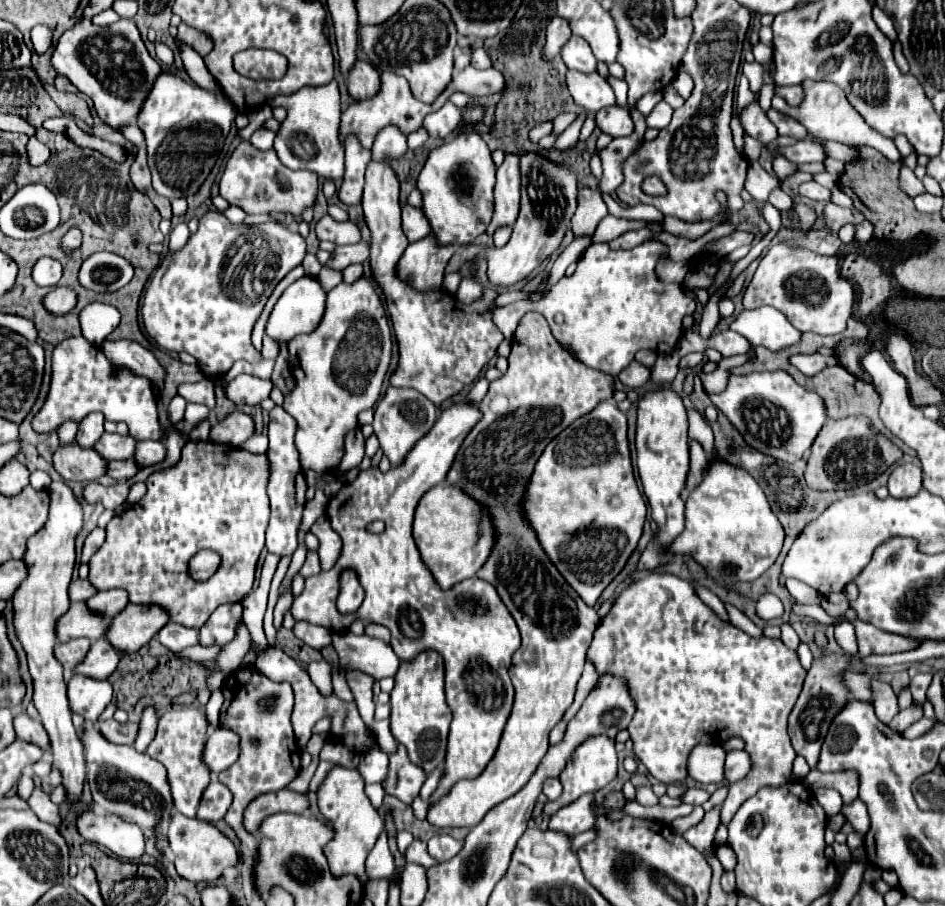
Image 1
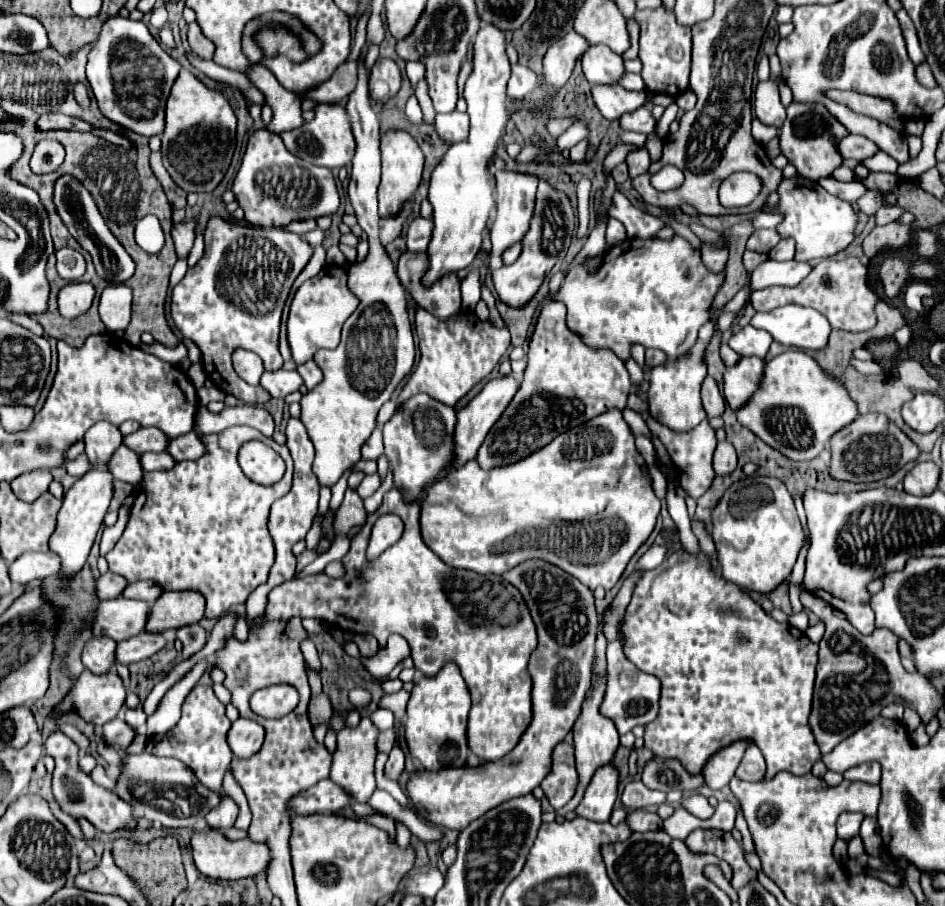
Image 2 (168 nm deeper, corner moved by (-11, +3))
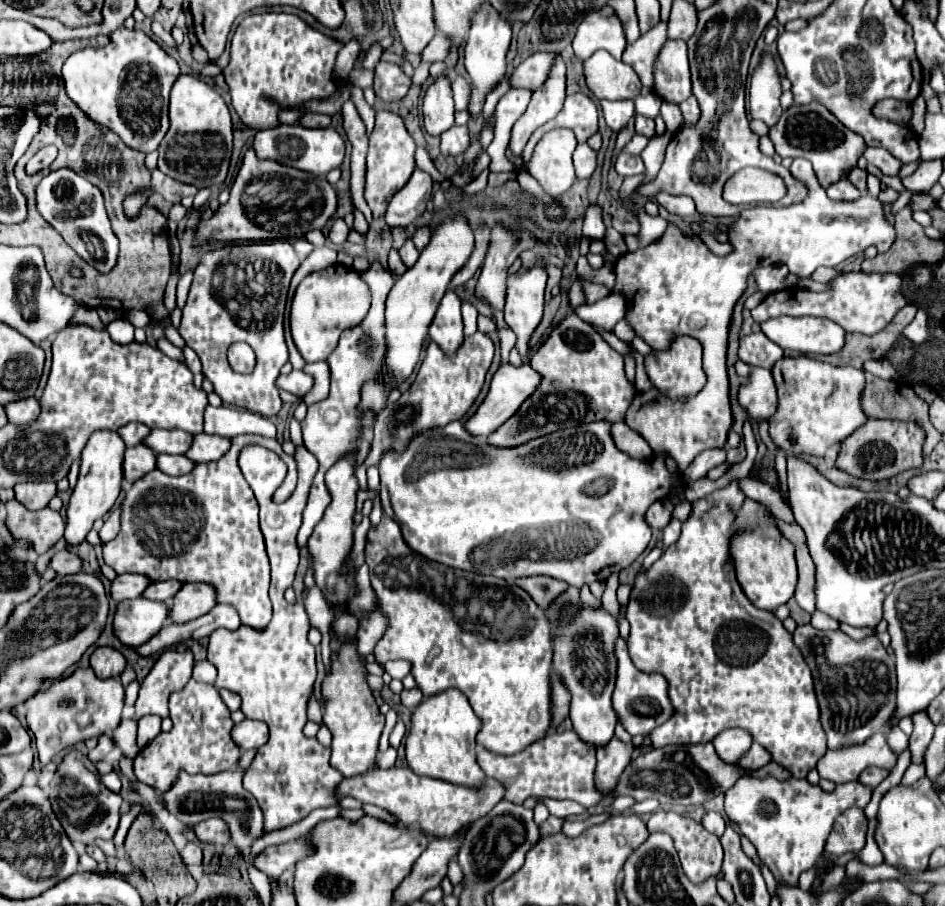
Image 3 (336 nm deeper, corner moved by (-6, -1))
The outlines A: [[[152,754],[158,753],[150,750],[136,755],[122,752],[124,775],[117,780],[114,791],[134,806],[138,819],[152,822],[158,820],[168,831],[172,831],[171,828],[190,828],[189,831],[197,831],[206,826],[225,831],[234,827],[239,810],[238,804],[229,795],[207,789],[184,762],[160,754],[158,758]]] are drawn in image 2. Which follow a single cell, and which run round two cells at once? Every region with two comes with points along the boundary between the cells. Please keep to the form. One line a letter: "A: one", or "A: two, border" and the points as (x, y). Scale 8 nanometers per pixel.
A: two, border (224, 794), (218, 804), (204, 817), (206, 825)

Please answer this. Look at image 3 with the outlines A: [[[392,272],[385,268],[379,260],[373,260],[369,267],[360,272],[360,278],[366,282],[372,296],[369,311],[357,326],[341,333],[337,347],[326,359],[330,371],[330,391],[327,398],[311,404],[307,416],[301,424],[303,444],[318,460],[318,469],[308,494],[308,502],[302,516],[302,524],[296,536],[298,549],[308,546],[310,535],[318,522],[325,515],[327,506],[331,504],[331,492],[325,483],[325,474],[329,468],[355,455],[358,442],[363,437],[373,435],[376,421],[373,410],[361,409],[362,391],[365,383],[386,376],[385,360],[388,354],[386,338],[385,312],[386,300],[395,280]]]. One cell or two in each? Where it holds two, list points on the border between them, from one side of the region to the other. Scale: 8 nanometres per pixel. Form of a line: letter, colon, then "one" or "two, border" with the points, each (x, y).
A: one

